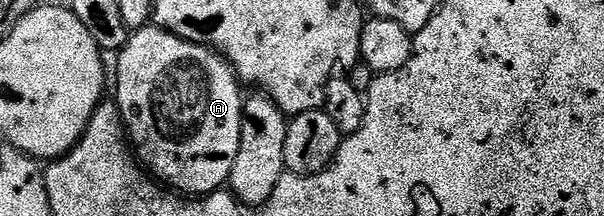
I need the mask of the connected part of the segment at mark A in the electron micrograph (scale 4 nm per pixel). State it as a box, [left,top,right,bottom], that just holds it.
[114,25,246,197]

